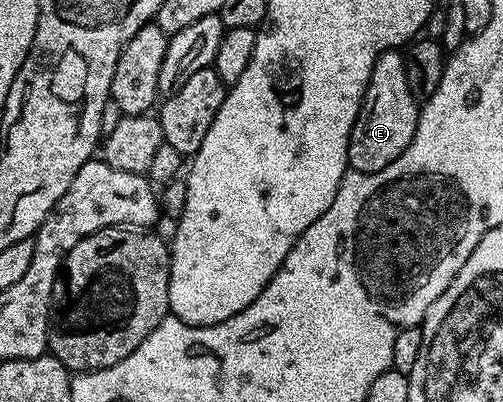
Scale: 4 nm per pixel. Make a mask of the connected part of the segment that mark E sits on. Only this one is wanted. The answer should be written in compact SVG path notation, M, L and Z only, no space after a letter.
M400 49L383 52L371 68L365 99L349 137L348 169L358 174L374 174L394 162L411 144L417 131L418 99L407 84L405 54Z

